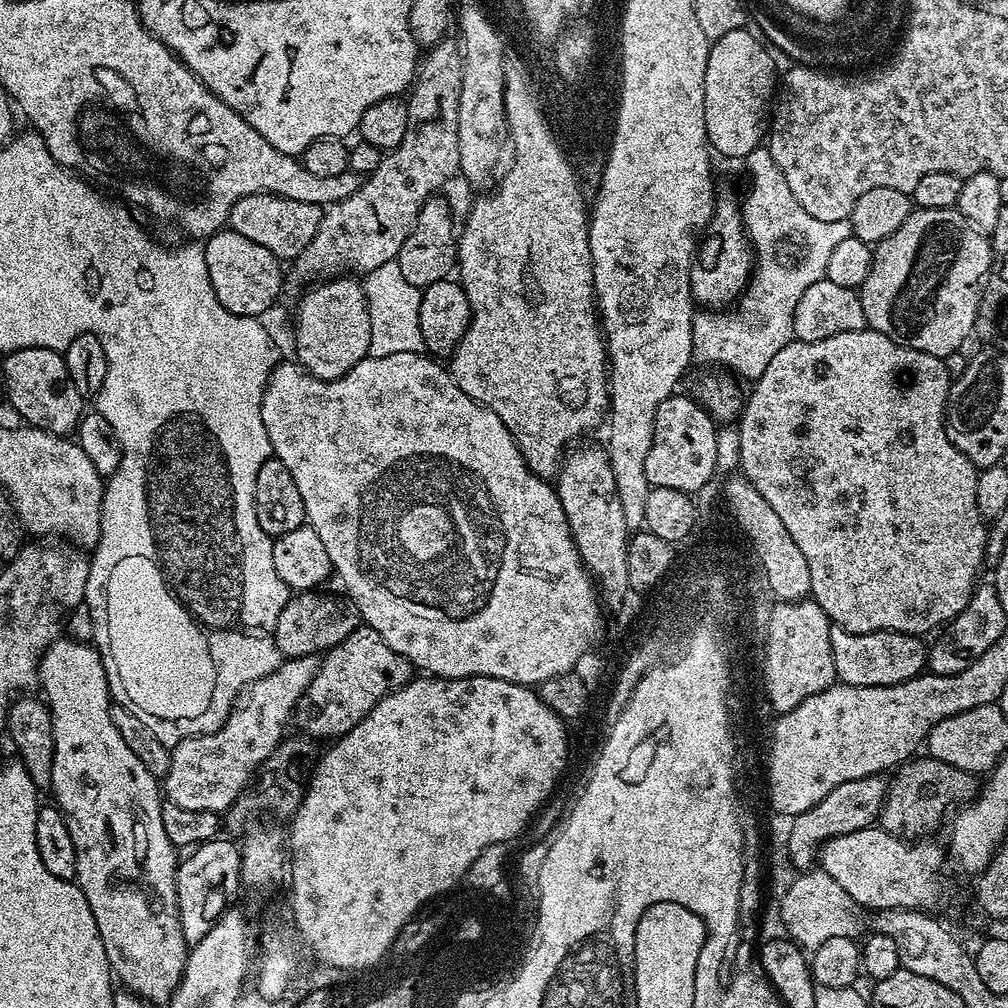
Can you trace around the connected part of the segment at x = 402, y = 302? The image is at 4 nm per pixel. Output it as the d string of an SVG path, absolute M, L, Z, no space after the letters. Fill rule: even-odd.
M399 259L382 262L378 270L363 277L362 287L370 314L370 350L369 356L386 358L386 354L406 354L424 352L422 326L418 322L421 289L410 286L402 275Z

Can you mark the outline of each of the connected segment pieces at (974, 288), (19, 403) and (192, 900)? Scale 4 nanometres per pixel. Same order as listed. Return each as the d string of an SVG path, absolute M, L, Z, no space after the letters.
M956 207L946 210L916 208L894 234L875 245L870 274L866 274L866 280L858 289L868 327L926 354L943 358L951 352L959 352L965 347L968 335L973 335L980 297L993 268L989 237L972 227Z
M23 348L7 353L4 360L4 392L12 408L25 425L67 437L75 433L80 417L86 411L85 397L78 394L78 386L70 382L63 355L55 348Z
M217 838L197 844L176 865L176 905L180 911L182 934L194 946L210 934L221 916L229 911L232 899L242 892L240 882L240 850L235 843Z

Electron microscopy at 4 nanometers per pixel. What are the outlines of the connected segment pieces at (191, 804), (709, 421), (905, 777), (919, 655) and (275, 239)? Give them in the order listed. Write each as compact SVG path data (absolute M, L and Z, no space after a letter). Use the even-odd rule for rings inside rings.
M298 656L288 658L270 674L252 681L232 705L232 713L218 730L201 736L191 736L178 742L172 749L168 773L162 777L162 792L167 803L182 806L182 810L206 810L217 814L227 813L236 803L236 799L244 795L246 789L253 783L260 768L270 758L270 754L280 741L285 739L284 727L290 724L296 711L296 705L304 696L304 691L310 686L314 674L320 669L321 657Z
M673 394L658 406L654 418L654 438L650 442L650 454L646 454L646 478L653 488L670 486L670 490L682 490L689 494L696 494L699 488L704 488L711 482L716 471L716 434L717 421L709 416L707 409L701 406L691 396Z
M927 754L899 765L894 775L896 777L888 780L888 793L884 795L878 824L891 836L898 836L909 842L927 837L924 835L934 831L943 822L944 815L946 820L953 809L971 801L978 792L978 780L973 773L958 770L946 762L938 762Z
M838 627L830 630L830 650L834 654L834 670L839 683L850 686L890 686L900 684L921 675L926 668L926 644L919 636L911 636L905 632L871 632L870 634L854 634Z
M259 192L243 196L234 202L228 215L227 227L242 234L242 238L250 238L250 242L258 242L258 246L266 246L266 250L270 250L270 254L274 254L277 260L292 262L314 238L321 215L321 205L294 202L290 198Z

